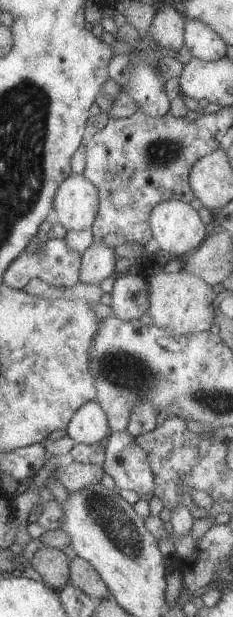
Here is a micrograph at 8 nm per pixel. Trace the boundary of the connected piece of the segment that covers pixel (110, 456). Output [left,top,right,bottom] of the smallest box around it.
[102,430,153,501]

